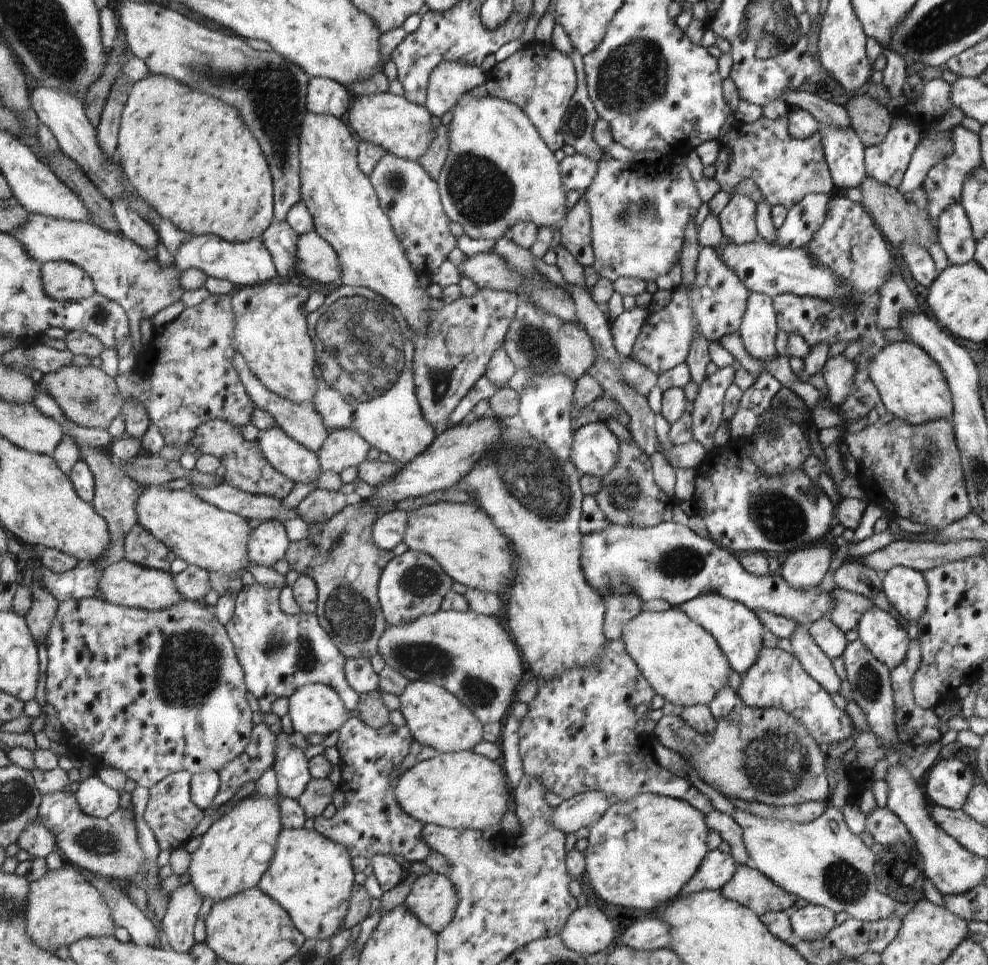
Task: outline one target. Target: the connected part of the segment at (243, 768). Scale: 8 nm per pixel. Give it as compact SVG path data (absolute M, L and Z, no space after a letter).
M264 724L254 725L253 735L250 736L250 748L238 756L232 764L220 770L222 790L214 802L214 812L223 808L235 798L240 788L247 782L256 782L268 769L272 769L276 760L277 736Z

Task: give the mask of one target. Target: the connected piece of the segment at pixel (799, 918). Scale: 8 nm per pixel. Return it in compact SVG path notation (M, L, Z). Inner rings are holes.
M807 904L790 913L794 937L799 940L822 940L835 928L835 915L821 905Z

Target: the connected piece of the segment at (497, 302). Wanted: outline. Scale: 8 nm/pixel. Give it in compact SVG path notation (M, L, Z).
M479 288L478 292L470 297L461 295L442 310L430 312L430 324L426 332L422 332L422 336L420 332L414 332L414 381L417 384L417 398L425 419L438 432L452 424L450 416L489 370L492 357L504 344L520 301L520 295L516 293Z

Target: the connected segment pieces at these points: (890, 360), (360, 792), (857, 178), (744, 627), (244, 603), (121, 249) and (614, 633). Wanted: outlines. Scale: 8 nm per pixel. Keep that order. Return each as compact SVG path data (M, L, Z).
M911 341L890 342L870 362L870 378L878 384L878 393L885 403L889 417L920 425L943 419L953 423L953 398L942 369L925 352Z
M358 718L352 719L341 730L340 738L335 746L338 749L338 754L340 754L340 762L342 762L342 782L339 788L344 792L346 800L344 800L344 806L338 808L332 818L324 818L323 816L314 818L315 832L328 837L329 840L334 841L334 844L344 846L349 850L351 857L364 857L370 861L372 856L382 854L392 858L393 856L401 856L404 861L409 863L423 862L424 858L429 856L431 852L424 840L424 824L408 816L392 792L396 786L392 782L392 772L406 758L413 741L413 734L408 732L406 725L397 727L389 723L387 727L371 728Z
M820 127L825 157L834 186L838 190L859 188L867 176L865 168L865 142L854 132L854 128Z
M707 593L696 596L689 603L682 604L678 608L681 612L688 614L693 621L706 629L721 648L721 652L729 660L729 665L738 674L746 674L749 669L757 663L762 649L762 624L758 622L756 614L740 602L729 600L717 593Z
M258 582L243 586L235 599L234 618L227 625L244 672L247 692L258 700L259 711L270 713L274 700L289 698L298 688L313 683L329 685L340 694L347 710L356 708L359 695L345 677L348 660L344 654L334 646L315 613L288 615L282 612L280 594L279 588Z
M30 213L26 226L16 232L16 238L24 244L32 258L42 262L43 267L50 262L68 262L84 268L93 277L97 293L117 301L128 310L133 325L133 350L138 352L147 348L142 322L184 300L187 294L181 282L182 272L175 264L162 266L153 254L129 237L110 232L92 222Z
M610 590L601 596L606 604L604 634L609 640L619 640L626 624L641 615L644 602L633 592L620 592L618 596L610 596Z

